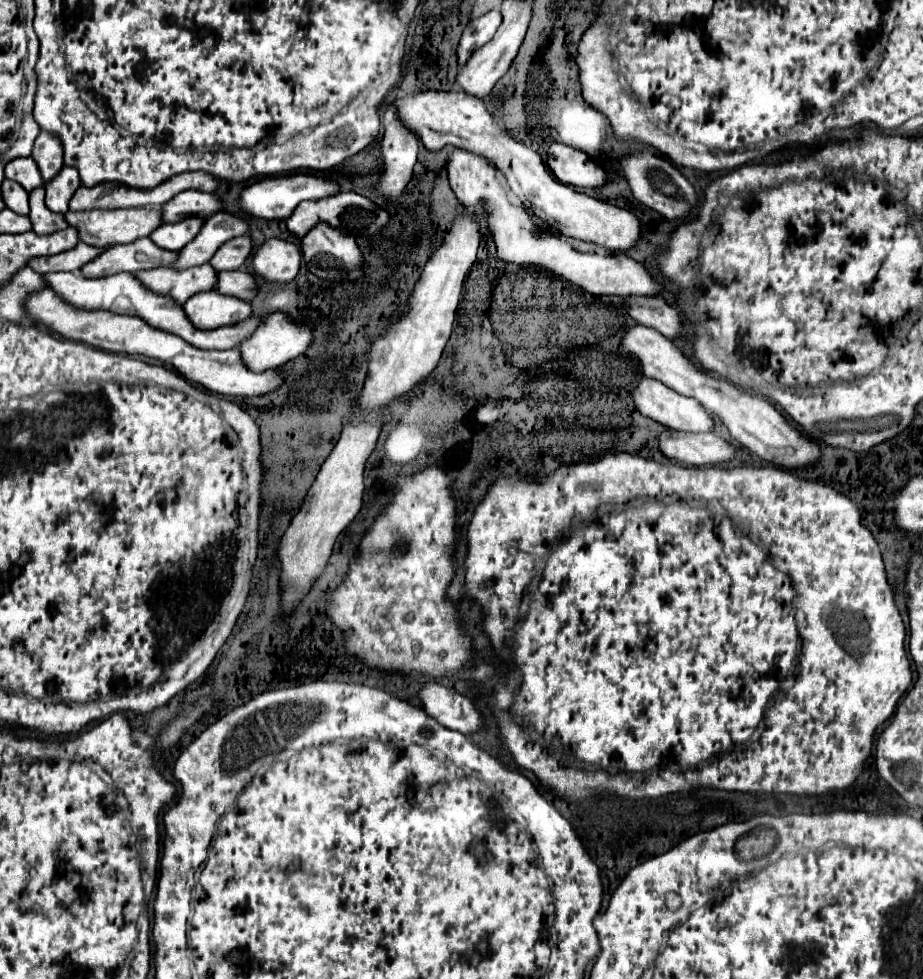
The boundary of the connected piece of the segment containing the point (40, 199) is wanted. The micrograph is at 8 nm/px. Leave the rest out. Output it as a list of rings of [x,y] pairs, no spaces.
[[[44,186],[34,188],[30,192],[30,214],[28,216],[30,216],[34,232],[38,236],[48,236],[52,232],[68,228],[68,224],[66,224],[66,220],[64,220],[62,214],[50,212],[46,208],[46,204],[44,204]]]

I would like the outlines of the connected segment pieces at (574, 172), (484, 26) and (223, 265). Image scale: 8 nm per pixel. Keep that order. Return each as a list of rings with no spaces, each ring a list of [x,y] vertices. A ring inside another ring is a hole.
[[[554,142],[548,150],[548,166],[562,184],[578,188],[598,188],[606,182],[606,172],[584,152]]]
[[[492,10],[476,20],[470,20],[468,26],[464,28],[464,34],[460,38],[456,56],[458,56],[458,68],[462,68],[468,62],[468,56],[472,56],[472,52],[476,52],[476,48],[482,48],[484,44],[488,44],[488,40],[492,40],[492,36],[496,34],[496,28],[500,26],[502,14],[498,10]]]
[[[238,236],[222,244],[222,248],[212,256],[212,268],[220,270],[238,270],[252,250],[252,240],[248,236]]]

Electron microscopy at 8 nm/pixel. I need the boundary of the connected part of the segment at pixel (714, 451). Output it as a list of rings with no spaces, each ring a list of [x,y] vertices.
[[[668,428],[658,434],[658,446],[664,456],[684,466],[712,466],[734,456],[734,448],[712,432],[692,434]]]

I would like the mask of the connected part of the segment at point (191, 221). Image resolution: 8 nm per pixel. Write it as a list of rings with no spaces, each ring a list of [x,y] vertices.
[[[190,216],[182,222],[174,222],[174,224],[162,224],[160,228],[156,228],[150,236],[150,240],[160,246],[160,248],[168,248],[172,252],[178,252],[180,248],[184,248],[200,230],[202,226],[202,218]]]

